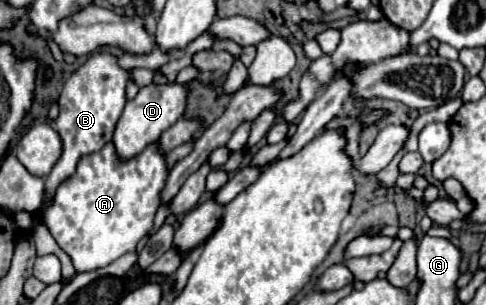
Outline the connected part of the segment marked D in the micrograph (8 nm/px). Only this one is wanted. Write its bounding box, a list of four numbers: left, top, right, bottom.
[113,84,187,162]

